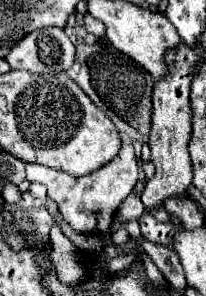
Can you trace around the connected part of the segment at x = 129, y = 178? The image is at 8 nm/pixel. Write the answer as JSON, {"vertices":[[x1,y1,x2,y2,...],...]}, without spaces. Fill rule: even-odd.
{"vertices":[[123,144,119,154,109,164,105,164,99,170,95,170,87,176,81,176,81,178,69,176,69,174,59,172,59,170,51,170,51,168,41,166,41,164,29,164,29,162,25,164,27,180,47,186,47,196,57,202,59,214,65,218,65,222,75,232,83,232,83,234,95,234,95,232,105,234,105,232,109,232,117,208,121,206,121,202,131,194,131,190,137,184,137,172,139,172,137,158,135,158,135,150,131,144],[81,214,87,218,91,216,93,224,89,220,81,220,79,218]]}

